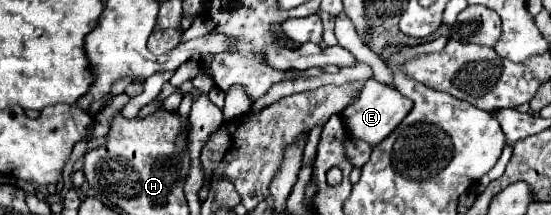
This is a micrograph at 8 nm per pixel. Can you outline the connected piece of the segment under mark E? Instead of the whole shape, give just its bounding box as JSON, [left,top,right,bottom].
[341,79,411,147]

